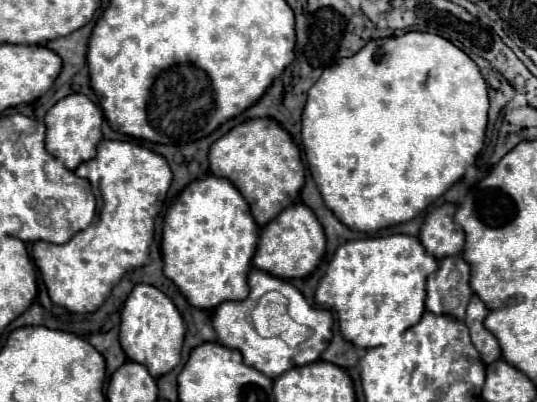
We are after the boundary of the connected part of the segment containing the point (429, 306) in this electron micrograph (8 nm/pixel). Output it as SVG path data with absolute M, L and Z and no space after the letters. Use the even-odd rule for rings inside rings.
M448 256L440 260L440 272L428 276L426 310L434 314L448 314L464 320L466 306L472 298L470 264L462 256Z

